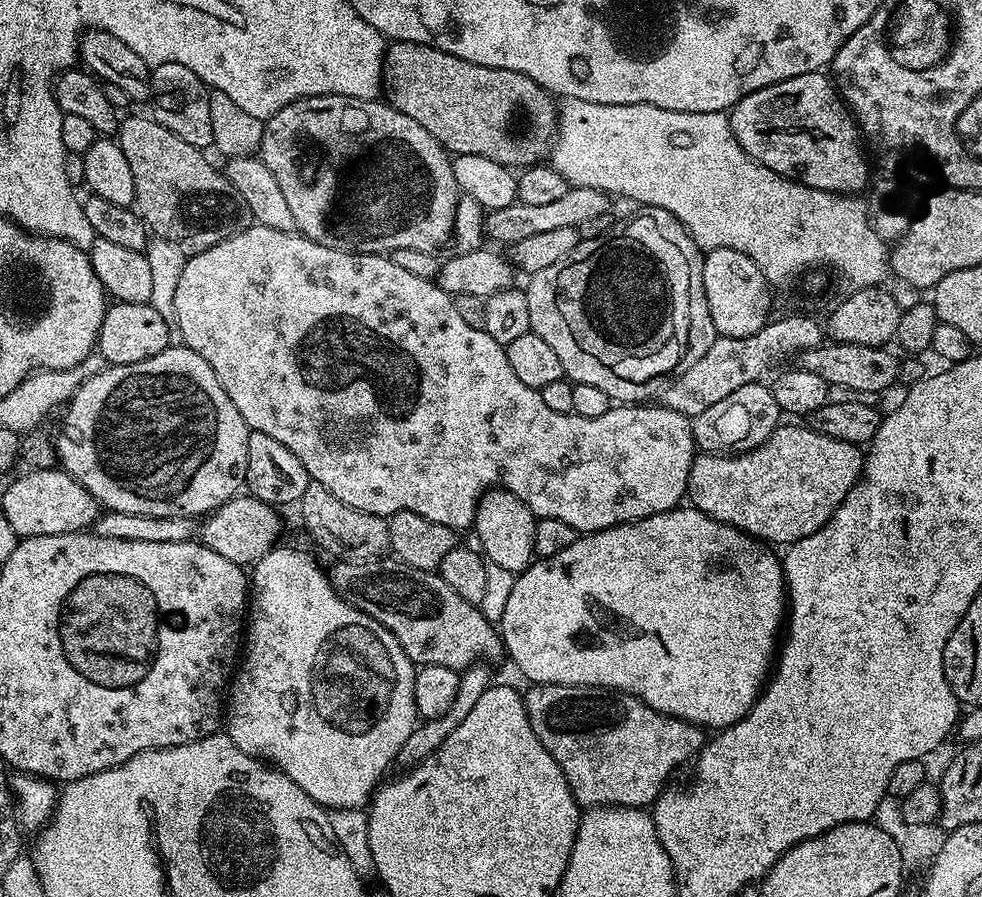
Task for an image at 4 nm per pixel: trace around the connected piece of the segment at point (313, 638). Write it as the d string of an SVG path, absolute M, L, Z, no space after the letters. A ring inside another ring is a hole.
M277 546L261 560L257 560L250 572L250 611L246 616L246 643L226 696L226 734L232 739L234 746L242 750L242 754L250 754L255 760L263 760L265 764L283 772L321 808L364 808L385 779L384 771L395 765L396 755L418 725L414 702L416 674L417 669L411 658L404 653L398 638L394 638L394 634L390 634L390 630L386 630L382 622L346 603L332 587L327 571L323 572L306 553L299 552L296 548Z

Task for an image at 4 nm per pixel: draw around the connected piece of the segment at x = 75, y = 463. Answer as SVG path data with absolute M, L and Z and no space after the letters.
M170 346L162 350L162 354L154 354L154 358L146 358L142 362L133 364L114 364L105 366L98 374L85 380L71 400L66 405L68 413L64 416L64 425L60 433L55 433L56 459L63 471L69 472L72 477L86 490L97 502L110 512L125 512L126 514L146 514L147 516L190 516L203 517L212 512L233 496L237 495L246 484L246 458L248 457L248 433L250 431L247 422L238 414L238 406L230 402L230 394L222 390L222 382L210 370L206 358L202 358L194 350L183 346Z

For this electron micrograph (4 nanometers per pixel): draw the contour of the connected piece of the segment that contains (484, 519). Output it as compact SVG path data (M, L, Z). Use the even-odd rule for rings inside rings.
M497 486L482 493L476 507L474 527L477 540L475 543L485 561L517 574L523 572L534 560L534 530L537 519L526 502L522 502L522 498L518 498L510 490Z

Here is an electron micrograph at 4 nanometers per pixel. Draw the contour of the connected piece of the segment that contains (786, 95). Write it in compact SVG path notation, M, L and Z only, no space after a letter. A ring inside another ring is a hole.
M823 71L807 72L806 74L798 74L789 80L783 80L777 84L766 86L762 90L758 90L754 94L746 94L746 98L742 98L730 109L728 121L732 127L734 138L738 142L738 146L742 146L742 150L746 150L746 154L750 154L750 158L754 158L758 162L762 162L764 168L774 170L778 174L782 174L791 180L797 180L799 184L810 186L814 190L826 190L827 192L838 192L841 194L849 194L848 192L860 192L864 187L867 189L868 184L868 164L864 161L864 152L866 156L866 148L862 143L862 133L848 107L844 103L835 83L827 75L824 77Z

